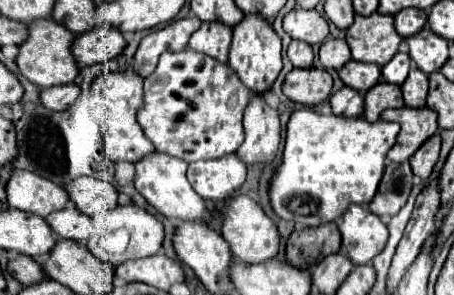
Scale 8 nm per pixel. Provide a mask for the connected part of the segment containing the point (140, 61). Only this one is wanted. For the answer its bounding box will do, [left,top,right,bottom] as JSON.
[132,16,200,78]

